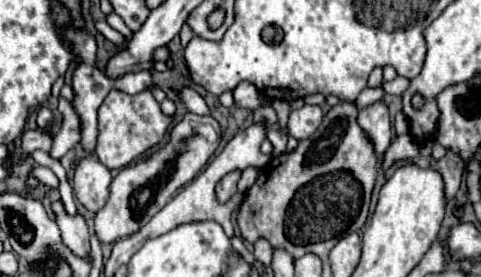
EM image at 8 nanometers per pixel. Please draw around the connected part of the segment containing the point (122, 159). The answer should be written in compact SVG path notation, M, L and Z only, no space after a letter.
M112 90L99 108L99 136L95 154L109 168L119 170L135 160L139 160L147 148L153 148L171 128L171 116L165 116L159 102L149 90L129 95L120 90Z

